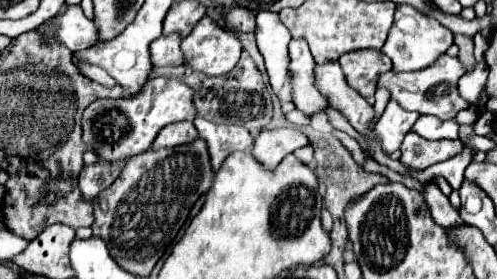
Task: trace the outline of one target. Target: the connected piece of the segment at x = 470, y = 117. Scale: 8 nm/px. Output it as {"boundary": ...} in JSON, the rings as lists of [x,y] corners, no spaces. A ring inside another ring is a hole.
{"boundary":[[[470,106],[469,108],[459,112],[455,117],[455,121],[459,125],[464,125],[464,124],[470,125],[473,124],[478,119],[478,117],[479,114],[477,108],[474,106],[473,110],[473,106]]]}

